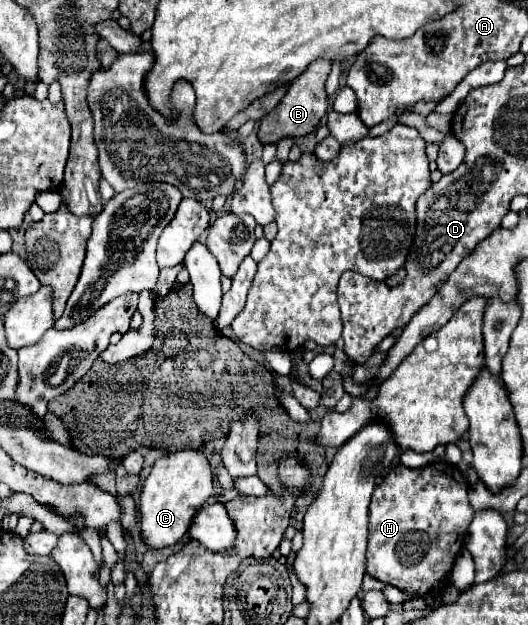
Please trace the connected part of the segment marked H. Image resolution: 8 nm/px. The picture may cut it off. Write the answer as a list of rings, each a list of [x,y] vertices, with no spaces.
[[[433,462],[425,468],[417,468],[417,470],[411,470],[403,464],[395,466],[379,486],[375,486],[375,492],[373,492],[373,498],[371,498],[371,506],[369,506],[369,542],[367,542],[367,574],[377,578],[379,582],[383,584],[391,584],[395,588],[399,588],[403,594],[407,596],[427,596],[429,592],[437,592],[441,594],[449,582],[449,574],[451,574],[451,568],[453,568],[453,562],[459,554],[459,550],[463,548],[463,542],[465,542],[465,534],[467,534],[467,528],[469,528],[469,522],[473,518],[473,512],[469,508],[469,498],[467,498],[467,490],[469,490],[469,484],[465,482],[463,474],[453,466],[453,464],[447,464],[447,462]]]

